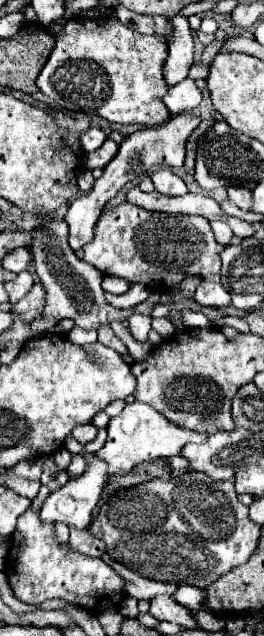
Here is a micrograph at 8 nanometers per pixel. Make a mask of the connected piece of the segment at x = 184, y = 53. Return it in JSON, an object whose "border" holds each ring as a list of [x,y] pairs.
{"border":[[[175,16],[171,18],[171,24],[175,34],[169,40],[169,58],[163,68],[163,74],[169,86],[185,80],[189,74],[189,68],[193,66],[193,36],[191,36],[187,18]]]}

